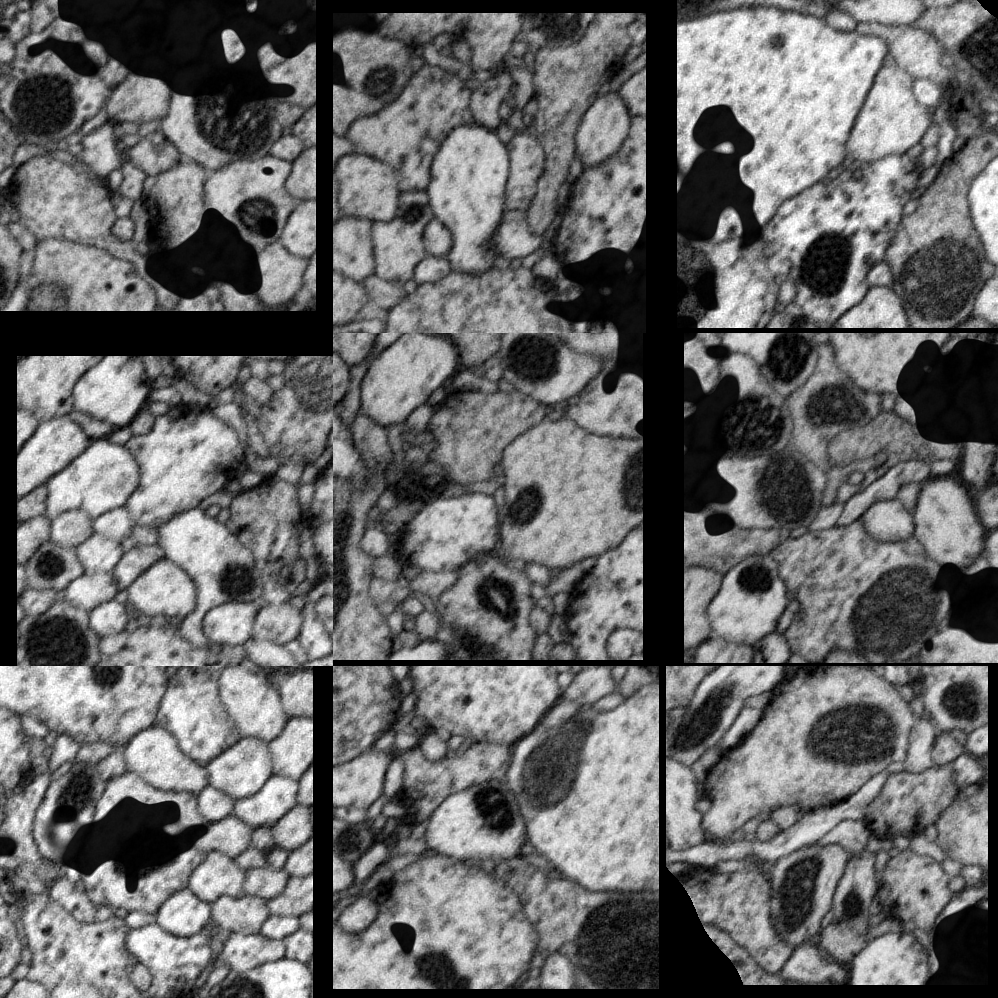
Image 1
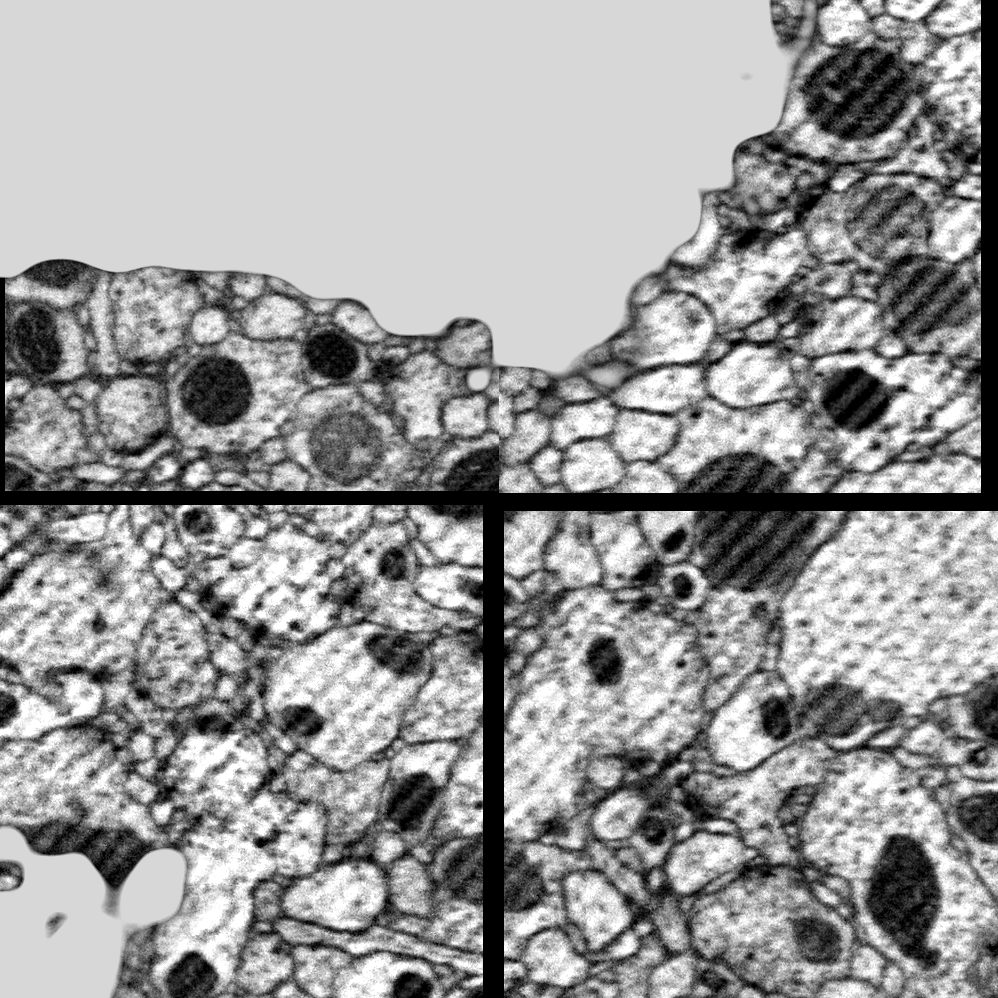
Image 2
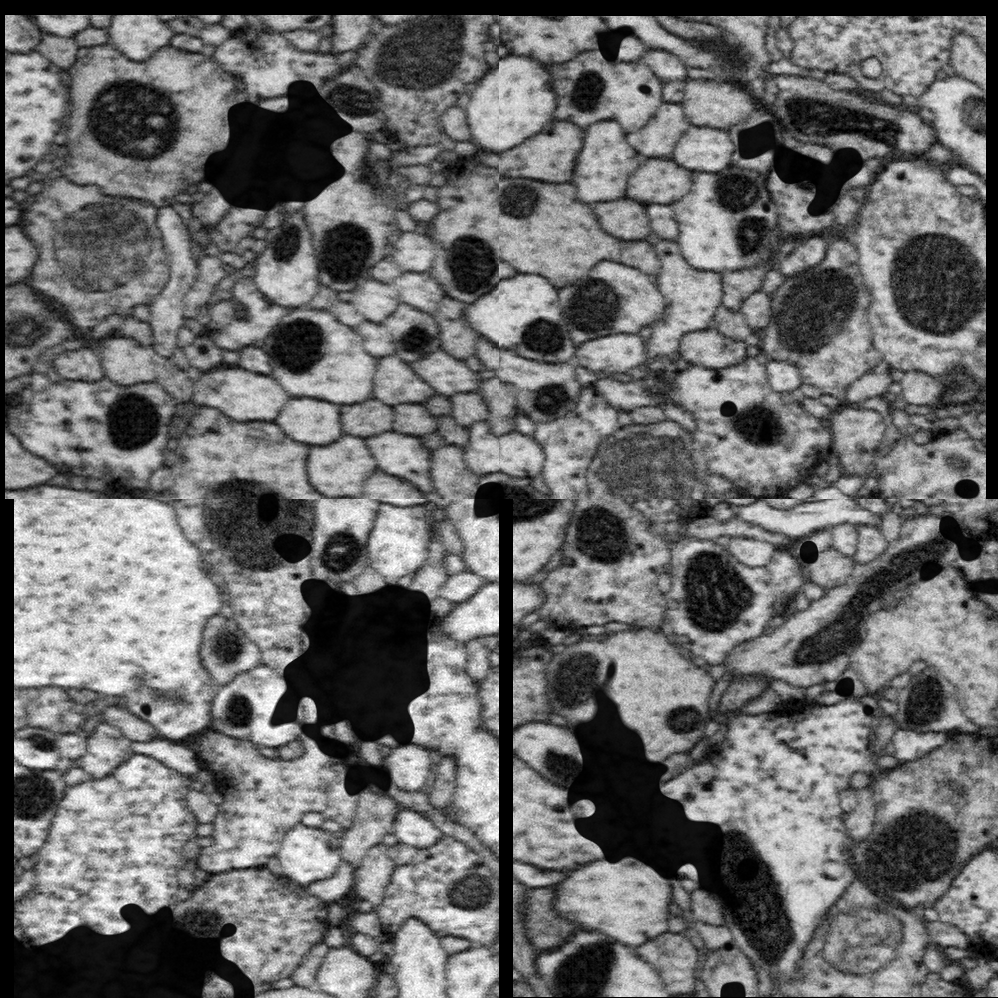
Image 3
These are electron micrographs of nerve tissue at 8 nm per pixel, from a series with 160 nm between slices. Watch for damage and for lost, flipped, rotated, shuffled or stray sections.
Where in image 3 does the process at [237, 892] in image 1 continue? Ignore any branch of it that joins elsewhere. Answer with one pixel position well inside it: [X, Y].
[486, 454]

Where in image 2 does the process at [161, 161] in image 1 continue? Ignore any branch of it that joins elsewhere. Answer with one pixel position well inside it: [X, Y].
[248, 281]

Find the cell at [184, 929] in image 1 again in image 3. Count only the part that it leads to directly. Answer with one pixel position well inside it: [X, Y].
[518, 456]

